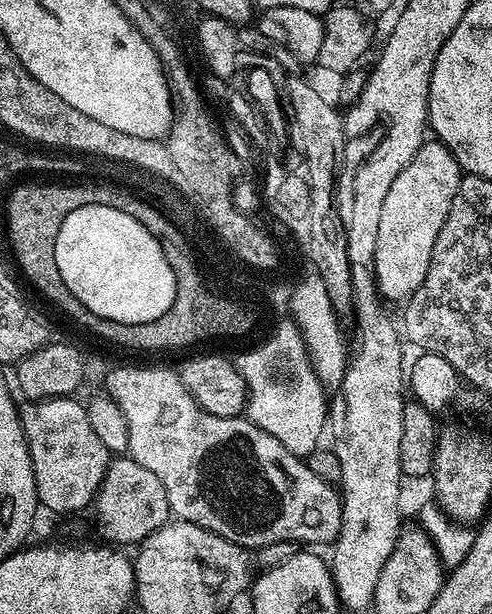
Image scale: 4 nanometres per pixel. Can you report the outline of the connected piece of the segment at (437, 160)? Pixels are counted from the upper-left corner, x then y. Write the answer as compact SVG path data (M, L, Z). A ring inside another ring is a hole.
M427 139L405 171L393 179L393 187L389 187L385 204L381 207L381 223L377 223L375 252L375 283L388 302L406 302L417 287L421 287L425 271L429 271L433 243L437 243L437 235L441 235L441 227L449 215L449 207L453 207L457 187L464 176L449 147L437 139Z

